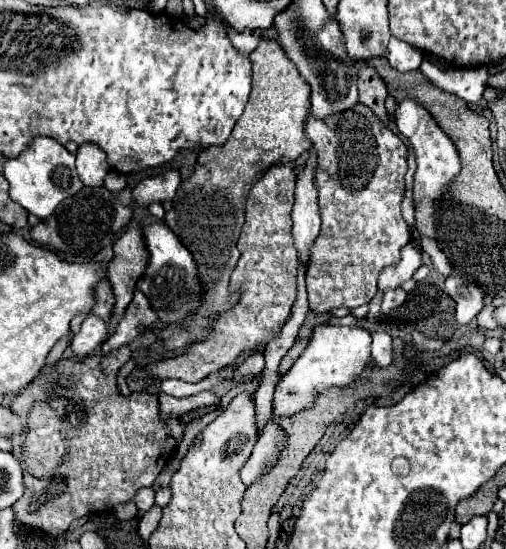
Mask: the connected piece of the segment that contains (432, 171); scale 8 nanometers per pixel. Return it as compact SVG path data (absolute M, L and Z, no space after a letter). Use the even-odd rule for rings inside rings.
M406 98L404 102L398 104L396 108L396 124L398 130L408 136L408 140L414 146L416 152L416 162L418 162L418 170L416 170L416 180L414 180L414 200L418 202L418 210L416 210L416 228L430 238L436 238L434 234L434 200L440 200L444 194L444 188L454 180L454 176L460 170L460 158L458 152L452 144L452 140L436 126L434 118L420 108L412 98Z

